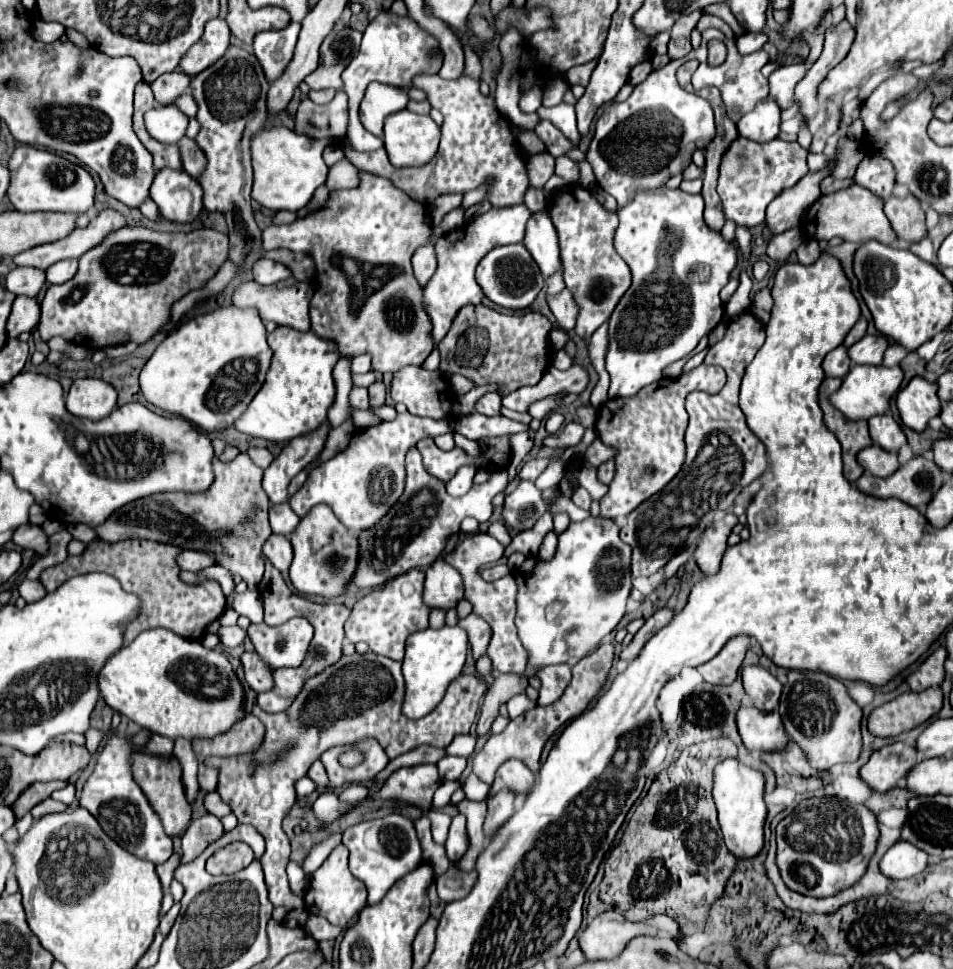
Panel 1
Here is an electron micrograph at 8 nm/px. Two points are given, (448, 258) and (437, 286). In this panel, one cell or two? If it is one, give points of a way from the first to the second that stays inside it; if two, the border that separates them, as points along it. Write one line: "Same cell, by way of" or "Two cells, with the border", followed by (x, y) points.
Same cell, by way of (442, 272)

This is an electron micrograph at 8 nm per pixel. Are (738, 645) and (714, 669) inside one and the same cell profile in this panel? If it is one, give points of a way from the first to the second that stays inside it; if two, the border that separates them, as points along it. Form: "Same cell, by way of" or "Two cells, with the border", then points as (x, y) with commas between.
Same cell, by way of (724, 657)

